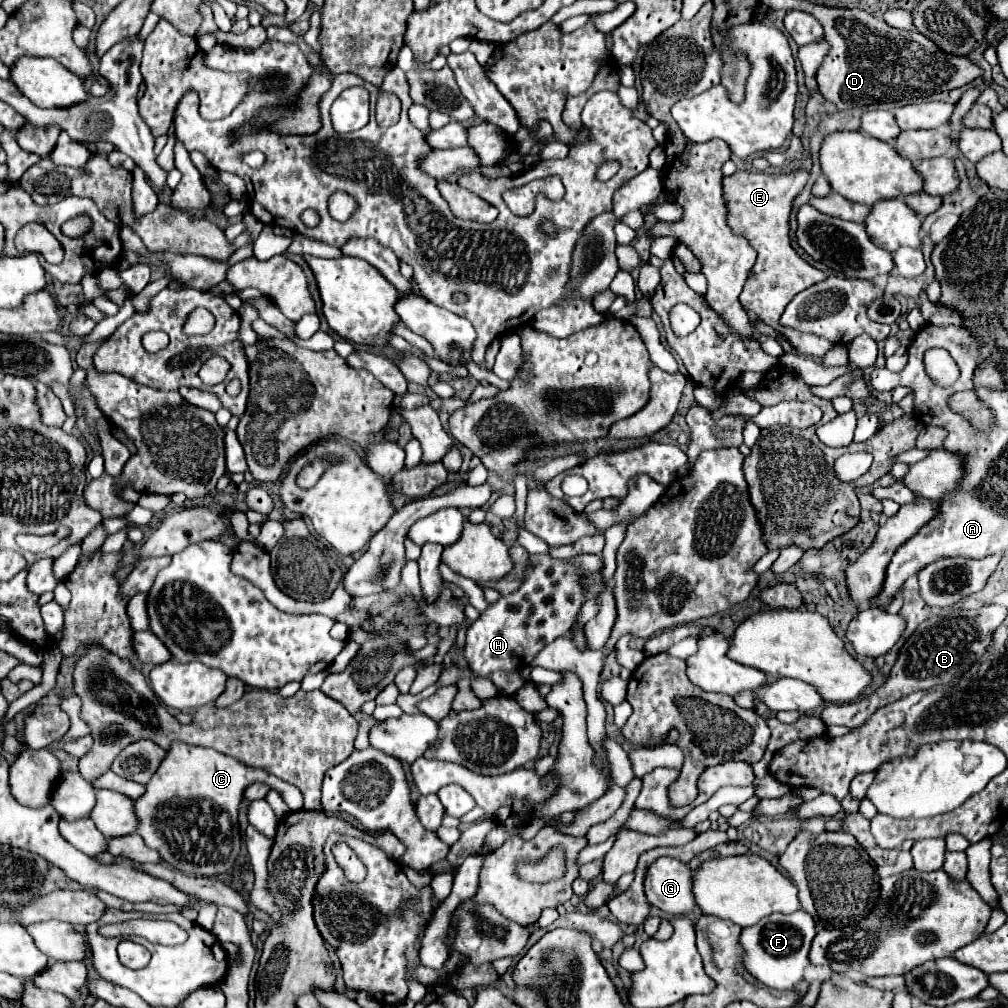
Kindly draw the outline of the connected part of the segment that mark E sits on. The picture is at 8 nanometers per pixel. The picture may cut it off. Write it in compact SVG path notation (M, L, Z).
M736 171L730 177L726 177L722 183L724 183L724 195L728 199L728 209L732 211L732 227L736 227L736 231L740 231L742 235L748 235L752 247L758 253L754 263L756 275L746 281L744 291L740 293L742 307L746 311L754 311L760 317L760 321L768 323L778 333L783 333L782 335L800 353L820 359L826 355L826 351L834 343L830 343L824 337L818 337L812 333L801 333L796 329L780 325L780 315L784 313L784 307L792 301L792 297L826 277L824 271L806 263L790 243L792 203L802 193L806 181L808 181L808 173L804 171L782 173L782 175L768 175L758 171L752 171L752 173Z

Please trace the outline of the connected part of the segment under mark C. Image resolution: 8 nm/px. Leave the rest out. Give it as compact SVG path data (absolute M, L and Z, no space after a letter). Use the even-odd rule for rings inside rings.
M172 743L162 767L146 785L146 793L136 801L136 815L140 815L140 831L148 847L160 851L162 859L188 875L214 877L228 873L240 855L242 837L238 825L238 807L244 791L252 783L268 783L277 790L292 812L303 809L303 795L295 786L284 783L264 769L248 767L234 757L222 755L214 749L192 747L186 743ZM186 803L204 803L192 815L184 815Z

